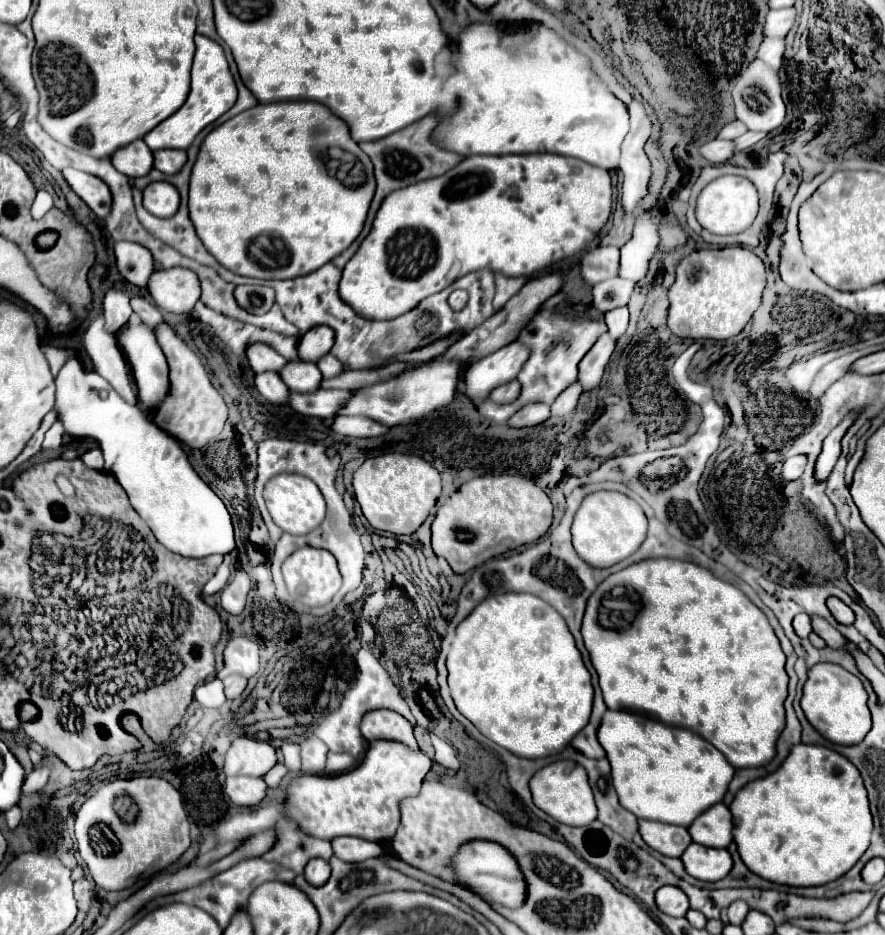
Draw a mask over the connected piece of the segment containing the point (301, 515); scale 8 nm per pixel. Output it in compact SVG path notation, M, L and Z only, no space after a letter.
M291 473L277 475L277 477L269 479L269 483L265 485L263 497L265 497L267 509L273 517L273 521L291 535L305 535L309 531L313 531L325 519L325 499L321 495L319 487L315 487L315 483L307 477L291 475Z

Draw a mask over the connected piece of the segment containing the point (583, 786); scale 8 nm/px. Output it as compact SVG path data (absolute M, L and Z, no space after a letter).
M567 759L555 761L553 765L547 765L541 771L537 771L537 775L533 775L531 779L531 793L533 793L533 803L559 823L585 825L597 819L597 807L587 781L587 773L575 761Z

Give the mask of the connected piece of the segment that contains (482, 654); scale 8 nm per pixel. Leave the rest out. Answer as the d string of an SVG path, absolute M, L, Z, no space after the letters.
M499 593L481 601L469 617L457 625L447 655L447 683L461 715L465 715L487 739L517 757L539 759L561 753L589 723L593 685L583 665L575 639L565 619L543 599L531 593Z

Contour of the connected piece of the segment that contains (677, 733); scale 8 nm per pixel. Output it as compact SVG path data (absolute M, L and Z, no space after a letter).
M607 709L597 735L613 769L613 785L619 795L619 803L639 819L653 819L689 827L689 823L693 823L693 819L701 815L701 811L709 809L713 803L721 803L723 795L727 793L727 785L733 779L735 769L727 763L721 751L717 751L701 735L689 729L665 725L641 713Z

